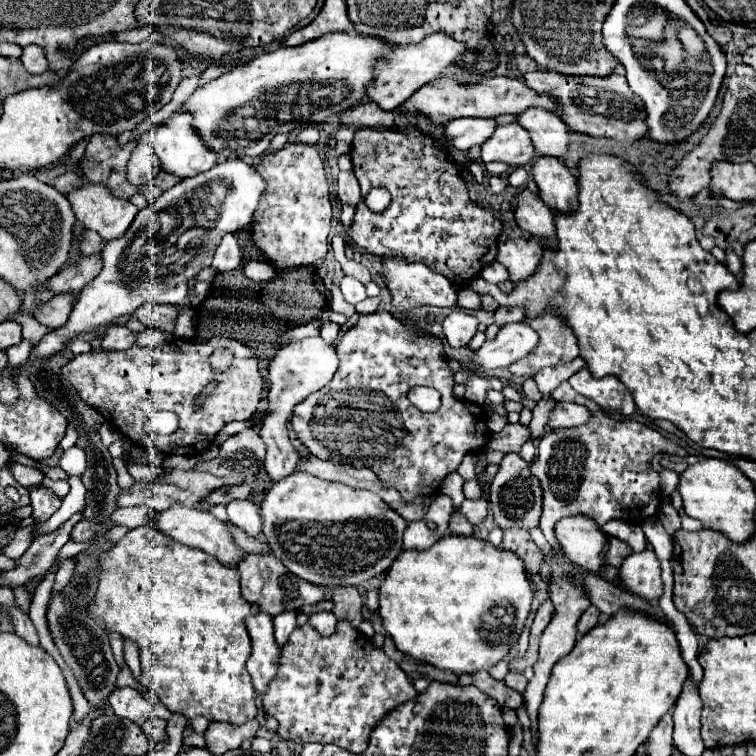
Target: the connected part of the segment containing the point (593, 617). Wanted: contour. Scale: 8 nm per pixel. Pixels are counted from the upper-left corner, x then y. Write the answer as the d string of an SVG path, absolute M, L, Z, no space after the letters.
M588 607L578 621L578 633L584 635L586 631L590 631L598 623L598 617L600 617L600 611L596 611L596 607Z

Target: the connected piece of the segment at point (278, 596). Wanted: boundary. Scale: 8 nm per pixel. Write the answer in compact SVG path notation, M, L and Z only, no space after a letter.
M246 555L236 565L236 571L240 575L242 597L270 615L280 615L282 611L292 611L302 605L314 605L322 601L324 595L324 587L312 587L312 583L294 579L294 575L284 567L284 563L280 563L280 559L276 559L274 555Z

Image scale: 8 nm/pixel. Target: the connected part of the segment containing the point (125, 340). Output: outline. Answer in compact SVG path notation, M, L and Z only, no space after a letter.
M112 325L106 335L104 335L104 343L102 349L130 349L138 339L138 333L130 331L126 325Z

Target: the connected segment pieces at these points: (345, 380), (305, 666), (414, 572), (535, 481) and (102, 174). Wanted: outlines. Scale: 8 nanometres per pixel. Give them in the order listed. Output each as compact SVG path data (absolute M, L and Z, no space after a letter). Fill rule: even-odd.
M376 311L372 315L360 315L358 323L340 337L336 353L340 359L340 367L332 381L304 399L304 403L296 405L296 411L290 419L296 437L308 447L314 457L350 457L350 465L360 465L360 461L356 461L358 457L380 459L380 481L386 487L394 487L396 491L400 491L404 501L414 501L418 497L434 497L444 477L458 469L464 455L478 453L488 443L490 431L486 427L486 411L466 399L456 399L452 395L454 379L450 375L448 359L438 337L412 333L392 313ZM414 385L426 385L440 391L442 407L436 413L422 413L412 407L406 395L408 389Z
M338 621L336 631L328 637L320 635L312 625L298 627L280 655L276 677L268 683L268 691L262 695L262 705L268 715L278 721L278 735L286 741L300 745L306 743L334 743L346 751L362 753L368 747L374 727L400 703L416 699L418 691L412 679L382 651L372 639L354 629L350 621Z
M446 535L430 549L402 551L380 585L378 613L384 629L390 633L402 653L416 661L424 661L438 669L448 669L460 675L490 669L510 653L526 623L534 615L532 599L534 587L530 585L524 561L516 553L494 547L492 543L472 535Z
M520 453L504 455L500 469L494 477L494 483L490 487L490 505L492 505L494 521L500 529L522 527L530 531L538 527L542 515L542 485L540 479L530 471L530 463L524 461Z
M92 135L80 165L84 179L90 179L92 183L106 183L112 193L122 199L130 199L132 195L140 193L142 187L134 187L126 179L126 165L136 147L138 141L120 145L118 137Z

